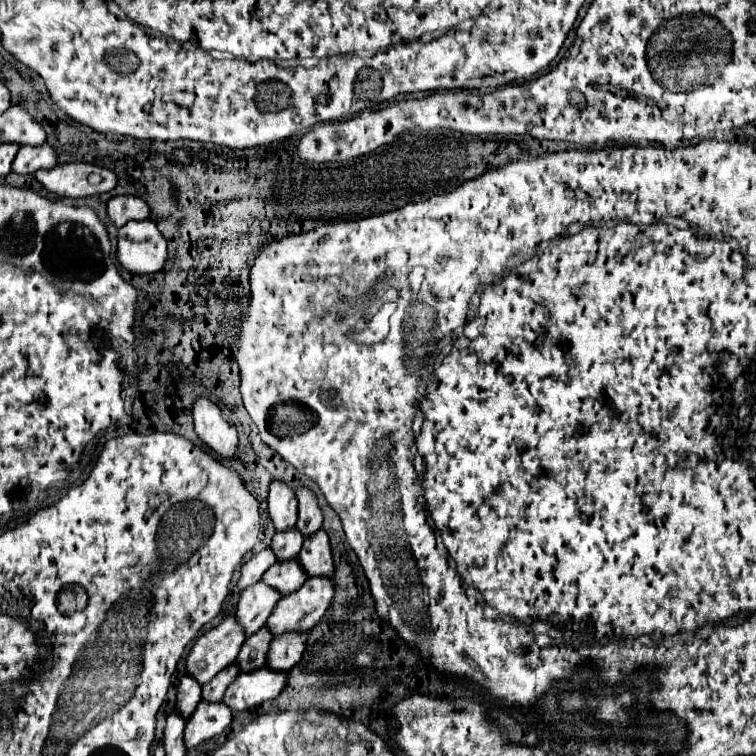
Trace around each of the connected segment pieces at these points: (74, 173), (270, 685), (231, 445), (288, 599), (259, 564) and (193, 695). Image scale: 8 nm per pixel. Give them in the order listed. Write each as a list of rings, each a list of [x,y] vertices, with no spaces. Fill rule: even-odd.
[[[65,163],[53,169],[37,171],[37,181],[51,193],[61,197],[89,197],[97,193],[107,193],[115,189],[117,175],[105,167],[95,167],[91,163]],[[97,173],[103,177],[101,183],[91,185],[89,175]]]
[[[263,665],[257,671],[239,673],[239,677],[227,687],[223,703],[231,707],[233,713],[261,705],[263,701],[275,699],[287,685],[285,671],[273,671]]]
[[[199,397],[193,403],[193,421],[195,433],[203,443],[207,443],[215,453],[223,457],[233,457],[237,449],[237,431],[231,419],[223,415],[223,411],[207,397]]]
[[[309,577],[301,589],[293,591],[293,595],[285,595],[281,603],[277,603],[265,625],[273,635],[309,631],[321,621],[333,595],[335,583],[331,577]]]
[[[263,549],[263,551],[259,551],[257,555],[253,555],[245,565],[243,565],[243,569],[241,569],[241,579],[239,579],[239,583],[237,583],[237,587],[243,591],[243,589],[247,589],[249,585],[253,585],[253,583],[257,583],[259,579],[261,579],[261,575],[273,565],[277,561],[277,557],[273,555],[273,549]]]
[[[185,675],[177,689],[177,709],[183,713],[185,719],[189,719],[189,715],[195,711],[199,701],[201,701],[201,683]]]

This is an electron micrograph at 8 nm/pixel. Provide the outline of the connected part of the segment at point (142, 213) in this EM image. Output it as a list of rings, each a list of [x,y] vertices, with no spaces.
[[[133,195],[113,197],[107,203],[109,219],[117,227],[123,227],[127,221],[133,221],[133,219],[147,219],[149,217],[149,211],[151,211],[149,205],[141,197],[133,197]]]

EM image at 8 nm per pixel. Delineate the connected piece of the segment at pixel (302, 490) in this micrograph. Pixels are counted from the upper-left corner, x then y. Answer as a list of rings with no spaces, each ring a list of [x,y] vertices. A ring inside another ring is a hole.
[[[299,487],[295,489],[297,499],[299,499],[299,521],[297,521],[297,529],[309,537],[313,535],[317,529],[321,529],[323,523],[323,513],[317,505],[317,497],[311,489],[307,487]]]

